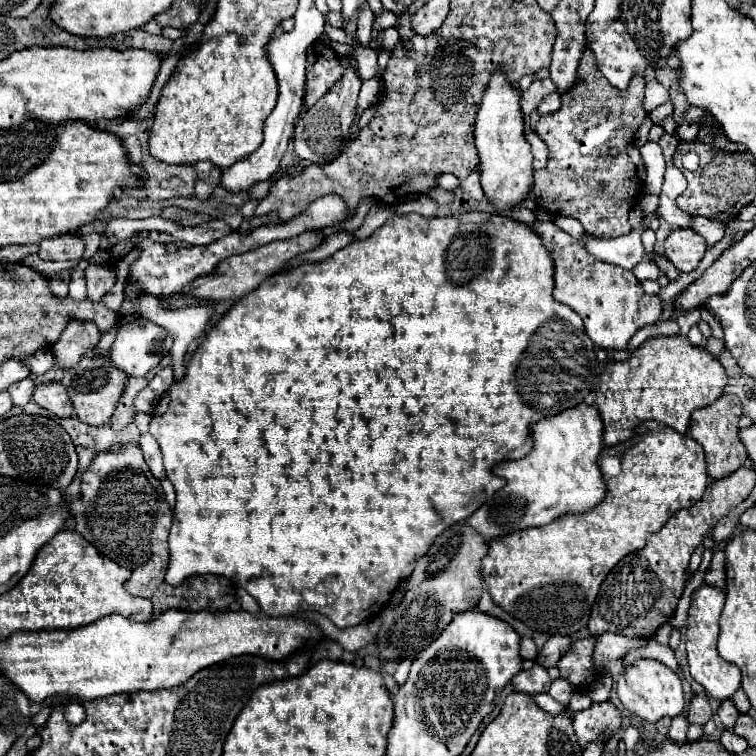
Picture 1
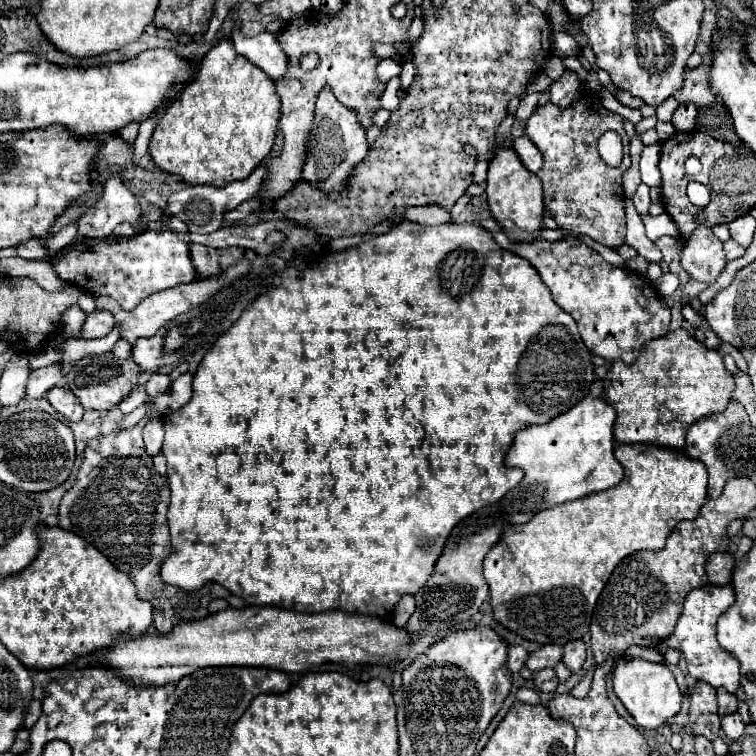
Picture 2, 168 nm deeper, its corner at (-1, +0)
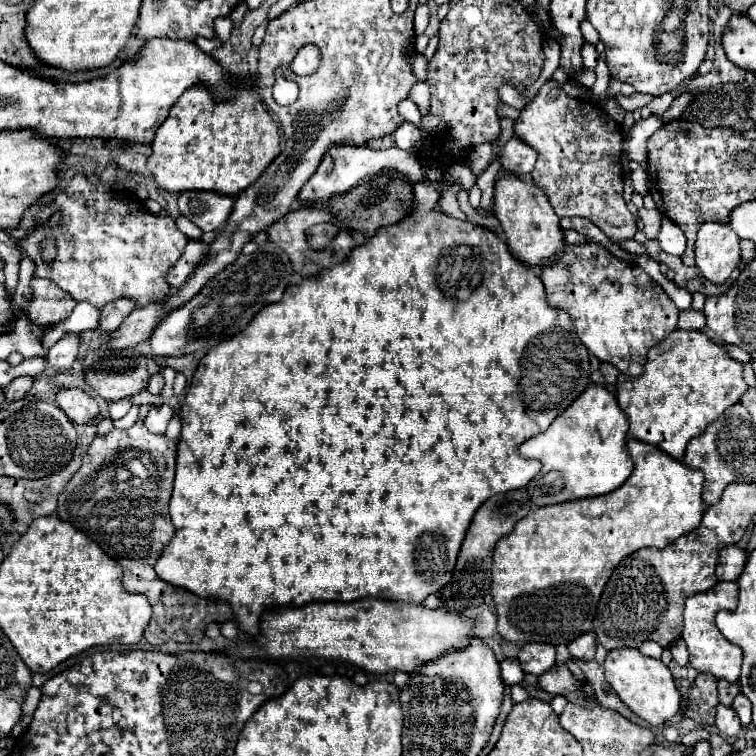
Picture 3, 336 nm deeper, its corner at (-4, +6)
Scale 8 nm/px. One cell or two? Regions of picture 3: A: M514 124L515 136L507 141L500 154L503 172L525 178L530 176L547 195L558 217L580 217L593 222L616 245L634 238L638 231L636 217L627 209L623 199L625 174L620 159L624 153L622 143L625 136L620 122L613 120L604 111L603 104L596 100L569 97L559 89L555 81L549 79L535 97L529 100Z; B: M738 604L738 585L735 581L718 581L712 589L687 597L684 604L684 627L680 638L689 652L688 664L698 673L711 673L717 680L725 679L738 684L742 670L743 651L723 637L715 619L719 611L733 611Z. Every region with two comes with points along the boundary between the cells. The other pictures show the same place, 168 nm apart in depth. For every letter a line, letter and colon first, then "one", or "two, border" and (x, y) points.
A: two, border (515, 136), (524, 140), (537, 155), (530, 176)
B: one

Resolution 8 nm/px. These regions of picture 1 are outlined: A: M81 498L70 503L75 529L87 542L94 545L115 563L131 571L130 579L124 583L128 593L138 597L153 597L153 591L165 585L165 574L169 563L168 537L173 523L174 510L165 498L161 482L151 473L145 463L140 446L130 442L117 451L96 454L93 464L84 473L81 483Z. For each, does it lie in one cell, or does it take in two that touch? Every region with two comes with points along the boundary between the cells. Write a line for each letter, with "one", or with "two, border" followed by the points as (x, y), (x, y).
A: one

